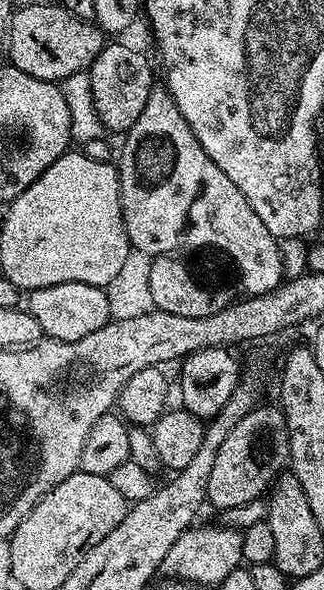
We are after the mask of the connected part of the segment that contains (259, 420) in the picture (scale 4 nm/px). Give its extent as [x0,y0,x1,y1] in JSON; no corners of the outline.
[206,405,290,509]

